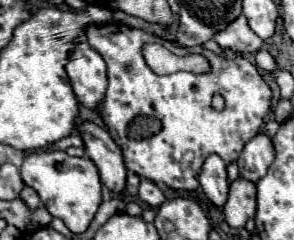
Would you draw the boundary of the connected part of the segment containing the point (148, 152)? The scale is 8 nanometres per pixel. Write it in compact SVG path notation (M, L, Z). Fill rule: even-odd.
M111 22L111 24L93 24L93 26L89 26L89 30L87 30L87 42L89 42L89 46L95 50L95 52L99 52L101 54L101 58L105 60L105 64L107 64L107 76L109 76L109 86L107 86L107 94L105 94L105 100L103 100L103 104L101 104L101 108L99 108L99 114L103 116L103 120L105 120L105 126L107 126L107 130L109 130L109 134L111 134L111 138L117 142L117 146L121 148L121 152L123 152L123 158L125 158L125 166L129 168L129 170L133 170L137 176L143 176L143 178L147 178L147 180L153 180L153 182L158 183L162 182L163 184L167 184L169 188L172 188L176 191L194 191L197 188L197 174L199 174L199 170L201 170L201 166L203 166L203 162L205 162L205 158L207 158L207 150L209 152L213 152L213 154L217 154L217 156L221 156L227 164L231 164L235 158L239 158L239 152L243 150L243 146L253 138L253 136L257 136L257 132L261 130L261 126L263 126L263 120L265 120L265 116L267 114L271 114L271 88L267 86L267 82L263 80L263 76L257 72L257 66L253 66L249 60L245 60L243 56L235 56L233 60L225 60L225 58L221 58L221 56L217 56L217 54L213 54L211 50L205 50L203 46L195 46L195 48L175 48L171 42L167 42L167 40L163 40L163 38L155 38L155 36L151 36L151 34L147 34L147 32L143 32L143 30L137 30L137 28L129 28L129 26L125 26L125 24L121 24L121 22ZM145 42L159 42L159 44L163 44L169 52L173 52L173 54L177 54L177 56L187 56L187 54L191 54L191 52L197 52L197 54L203 54L203 56L207 56L207 60L211 62L211 72L209 74L193 74L193 72L175 72L175 74L171 74L171 76L157 76L157 74L153 74L151 72L151 68L145 64L145 60L141 58L141 46L145 44ZM215 92L219 92L221 96L223 96L225 100L225 108L221 110L221 112L217 112L217 110L213 110L211 108L211 96L215 94ZM213 110L213 140L209 140L209 124L205 122L205 132L203 132L203 122L201 122L201 114L209 114ZM147 118L153 118L153 120L149 120L149 124L147 124L147 128L161 128L155 136L147 136L147 134L143 134L143 130L145 130L145 120ZM187 152L193 152L193 162L189 164L189 166L183 166L183 156L187 154Z

